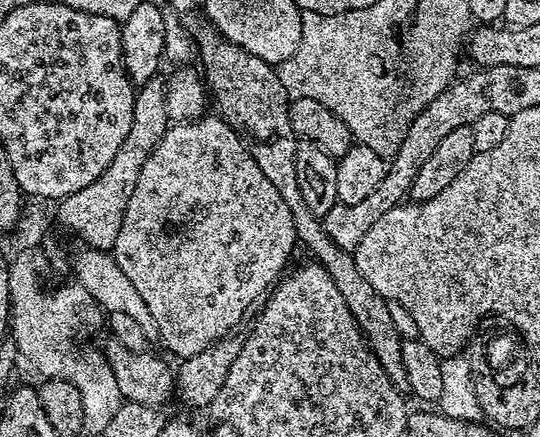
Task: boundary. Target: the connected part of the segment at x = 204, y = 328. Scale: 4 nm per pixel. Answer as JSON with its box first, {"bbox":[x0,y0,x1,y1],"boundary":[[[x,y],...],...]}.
{"bbox":[112,116,296,359],"boundary":[[[220,116],[209,117],[191,123],[171,124],[160,139],[160,143],[156,143],[152,155],[148,155],[140,171],[140,179],[136,179],[136,191],[132,191],[132,199],[128,199],[128,207],[124,211],[124,219],[120,223],[120,231],[116,235],[116,243],[112,250],[113,259],[120,271],[124,273],[128,283],[132,283],[140,299],[144,299],[144,307],[148,307],[148,315],[154,320],[153,332],[158,333],[159,339],[166,344],[167,351],[175,353],[178,359],[200,355],[202,351],[217,344],[218,341],[227,340],[233,334],[230,332],[245,319],[246,312],[254,304],[257,306],[274,289],[276,282],[287,268],[286,260],[289,259],[290,252],[294,247],[296,248],[292,215],[289,214],[284,200],[275,187],[264,177],[260,167],[250,157],[243,138]]]}

